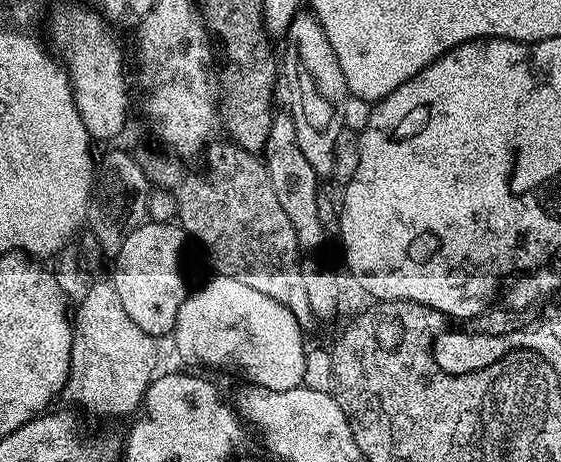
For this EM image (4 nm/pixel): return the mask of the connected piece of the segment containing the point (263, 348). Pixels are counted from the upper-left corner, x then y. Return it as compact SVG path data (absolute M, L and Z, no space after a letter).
M216 275L214 279L201 285L196 292L194 289L179 308L173 333L176 350L187 360L200 360L215 368L232 368L247 379L244 381L257 388L281 391L300 387L308 353L308 349L303 348L304 325L299 324L291 311L281 306L281 302L269 298L269 294L261 294L261 290L245 286L245 282L237 282L237 278Z

